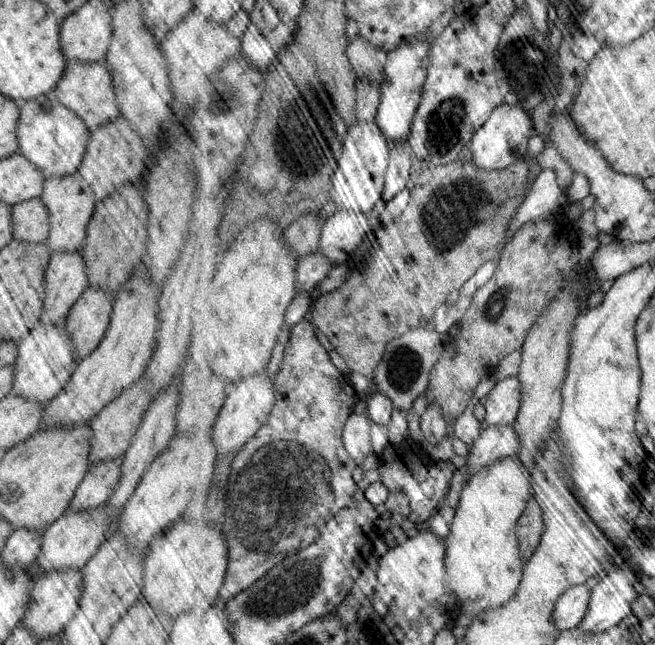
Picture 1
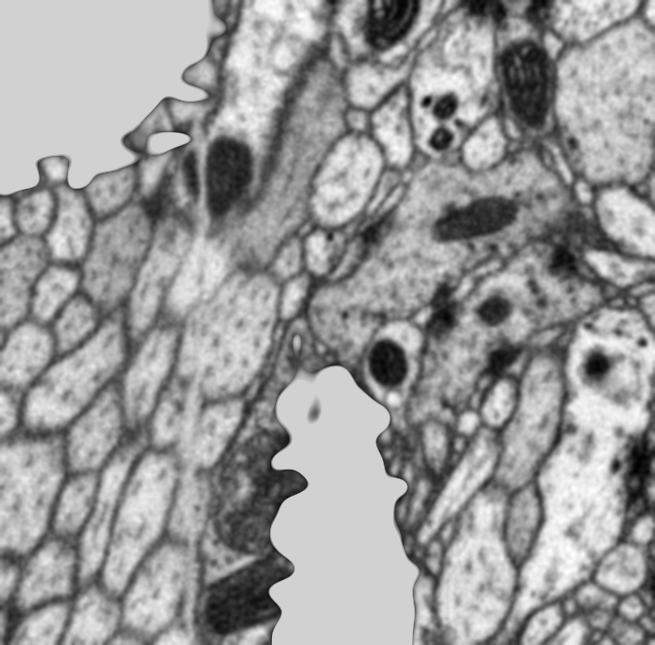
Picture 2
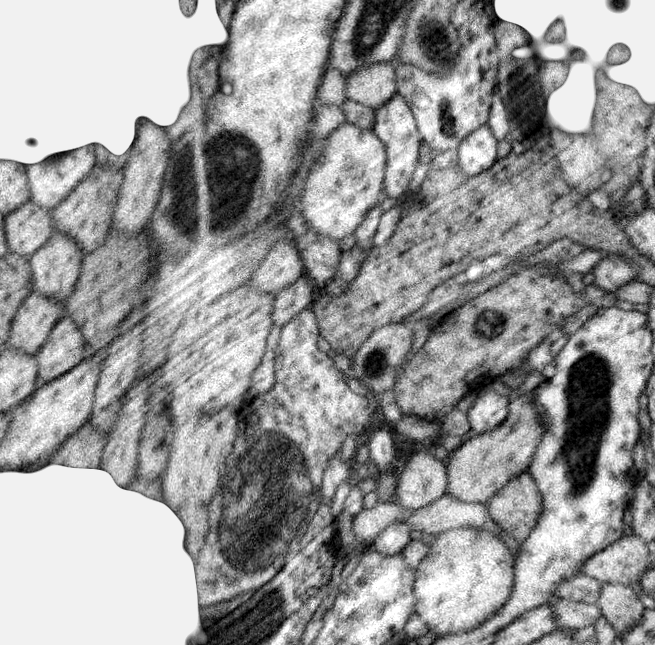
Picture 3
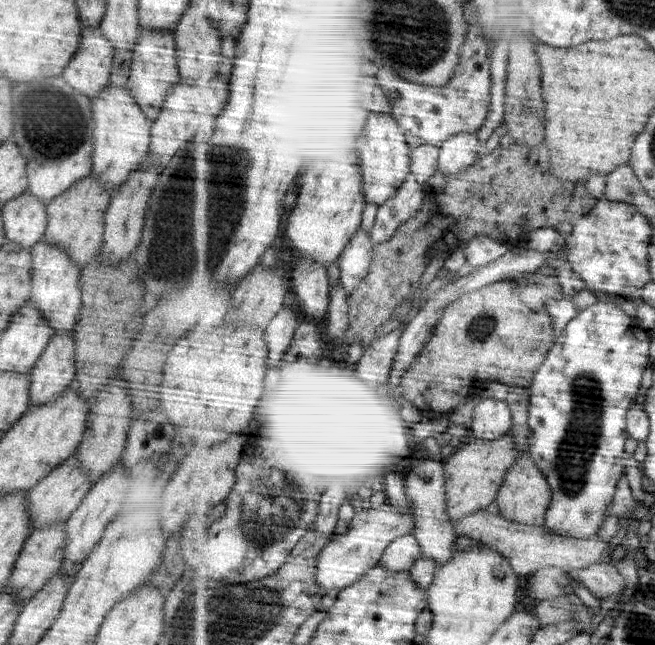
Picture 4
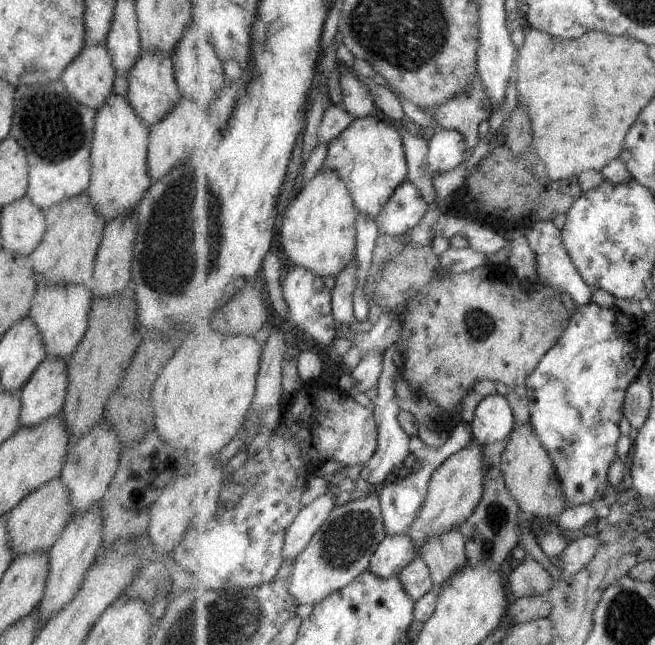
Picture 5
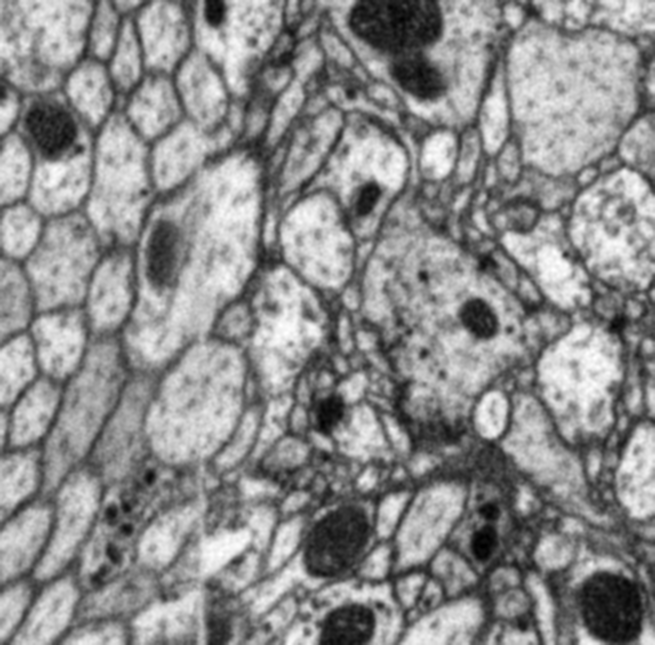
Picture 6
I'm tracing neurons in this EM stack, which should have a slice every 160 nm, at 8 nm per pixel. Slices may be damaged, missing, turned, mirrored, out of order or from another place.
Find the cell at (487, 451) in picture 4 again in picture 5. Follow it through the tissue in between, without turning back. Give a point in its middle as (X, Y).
(457, 486)

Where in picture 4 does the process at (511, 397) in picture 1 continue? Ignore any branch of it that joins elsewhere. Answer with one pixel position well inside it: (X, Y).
(493, 420)

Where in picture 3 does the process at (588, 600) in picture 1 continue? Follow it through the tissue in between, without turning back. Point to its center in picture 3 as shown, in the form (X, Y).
(537, 624)

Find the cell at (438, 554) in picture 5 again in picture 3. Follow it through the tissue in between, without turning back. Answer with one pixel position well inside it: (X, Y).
(424, 482)

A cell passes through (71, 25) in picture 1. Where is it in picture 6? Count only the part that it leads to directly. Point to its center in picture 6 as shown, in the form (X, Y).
(88, 88)

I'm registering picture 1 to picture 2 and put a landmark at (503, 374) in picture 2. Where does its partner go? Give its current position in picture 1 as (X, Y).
(496, 388)

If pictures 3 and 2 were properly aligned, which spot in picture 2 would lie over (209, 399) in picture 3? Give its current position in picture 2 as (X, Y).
(209, 408)

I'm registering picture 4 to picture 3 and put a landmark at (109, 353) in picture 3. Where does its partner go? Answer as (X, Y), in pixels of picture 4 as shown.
(112, 357)

